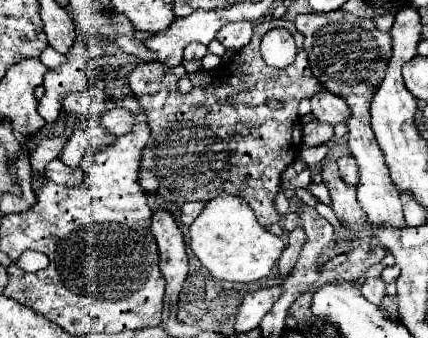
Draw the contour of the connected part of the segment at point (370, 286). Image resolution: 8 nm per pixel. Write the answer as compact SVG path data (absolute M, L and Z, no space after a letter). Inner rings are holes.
M373 264L369 270L367 270L367 276L365 276L365 284L361 286L361 292L365 294L367 300L371 300L373 304L383 304L385 300L385 284L381 280L381 270L383 266L381 264Z

